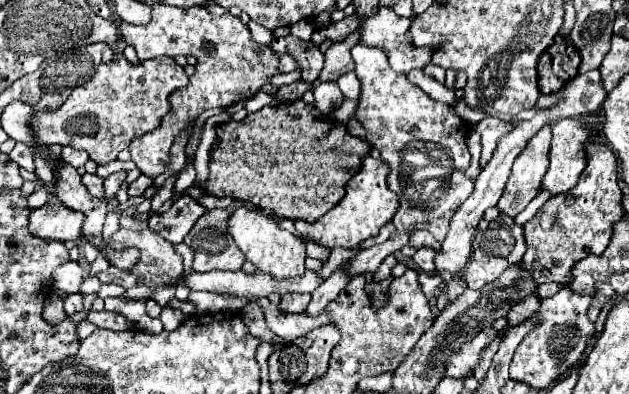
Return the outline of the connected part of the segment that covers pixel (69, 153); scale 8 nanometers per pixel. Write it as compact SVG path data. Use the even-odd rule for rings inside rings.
M63 147L61 157L63 157L71 167L75 167L75 169L77 169L77 167L83 167L85 161L89 159L85 151L77 151L77 149L73 149L73 147Z

